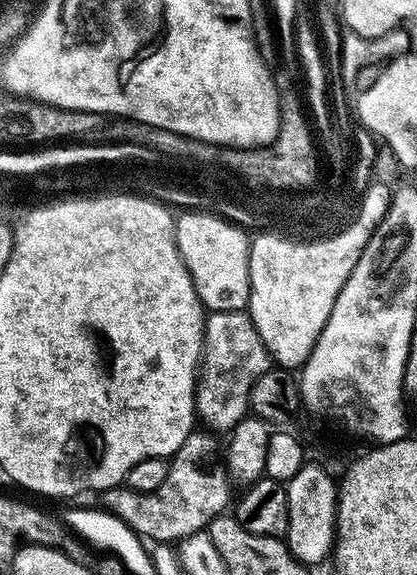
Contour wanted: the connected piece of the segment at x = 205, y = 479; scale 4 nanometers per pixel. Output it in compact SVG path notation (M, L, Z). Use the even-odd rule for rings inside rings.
M199 434L191 435L190 439L185 440L180 446L180 450L174 453L172 457L172 463L170 469L168 470L168 478L164 482L164 486L160 486L157 492L131 492L129 490L123 491L123 496L121 496L121 491L106 490L101 493L102 502L100 502L103 509L109 510L115 516L122 518L124 523L130 525L138 536L142 538L148 538L151 536L151 541L154 542L179 542L185 539L186 536L192 535L194 532L200 532L209 529L210 523L212 523L217 516L227 511L226 503L230 500L230 488L232 489L232 481L229 476L226 475L226 462L224 459L224 448L220 443L218 445L219 437L214 434L205 434L206 436L198 436Z

